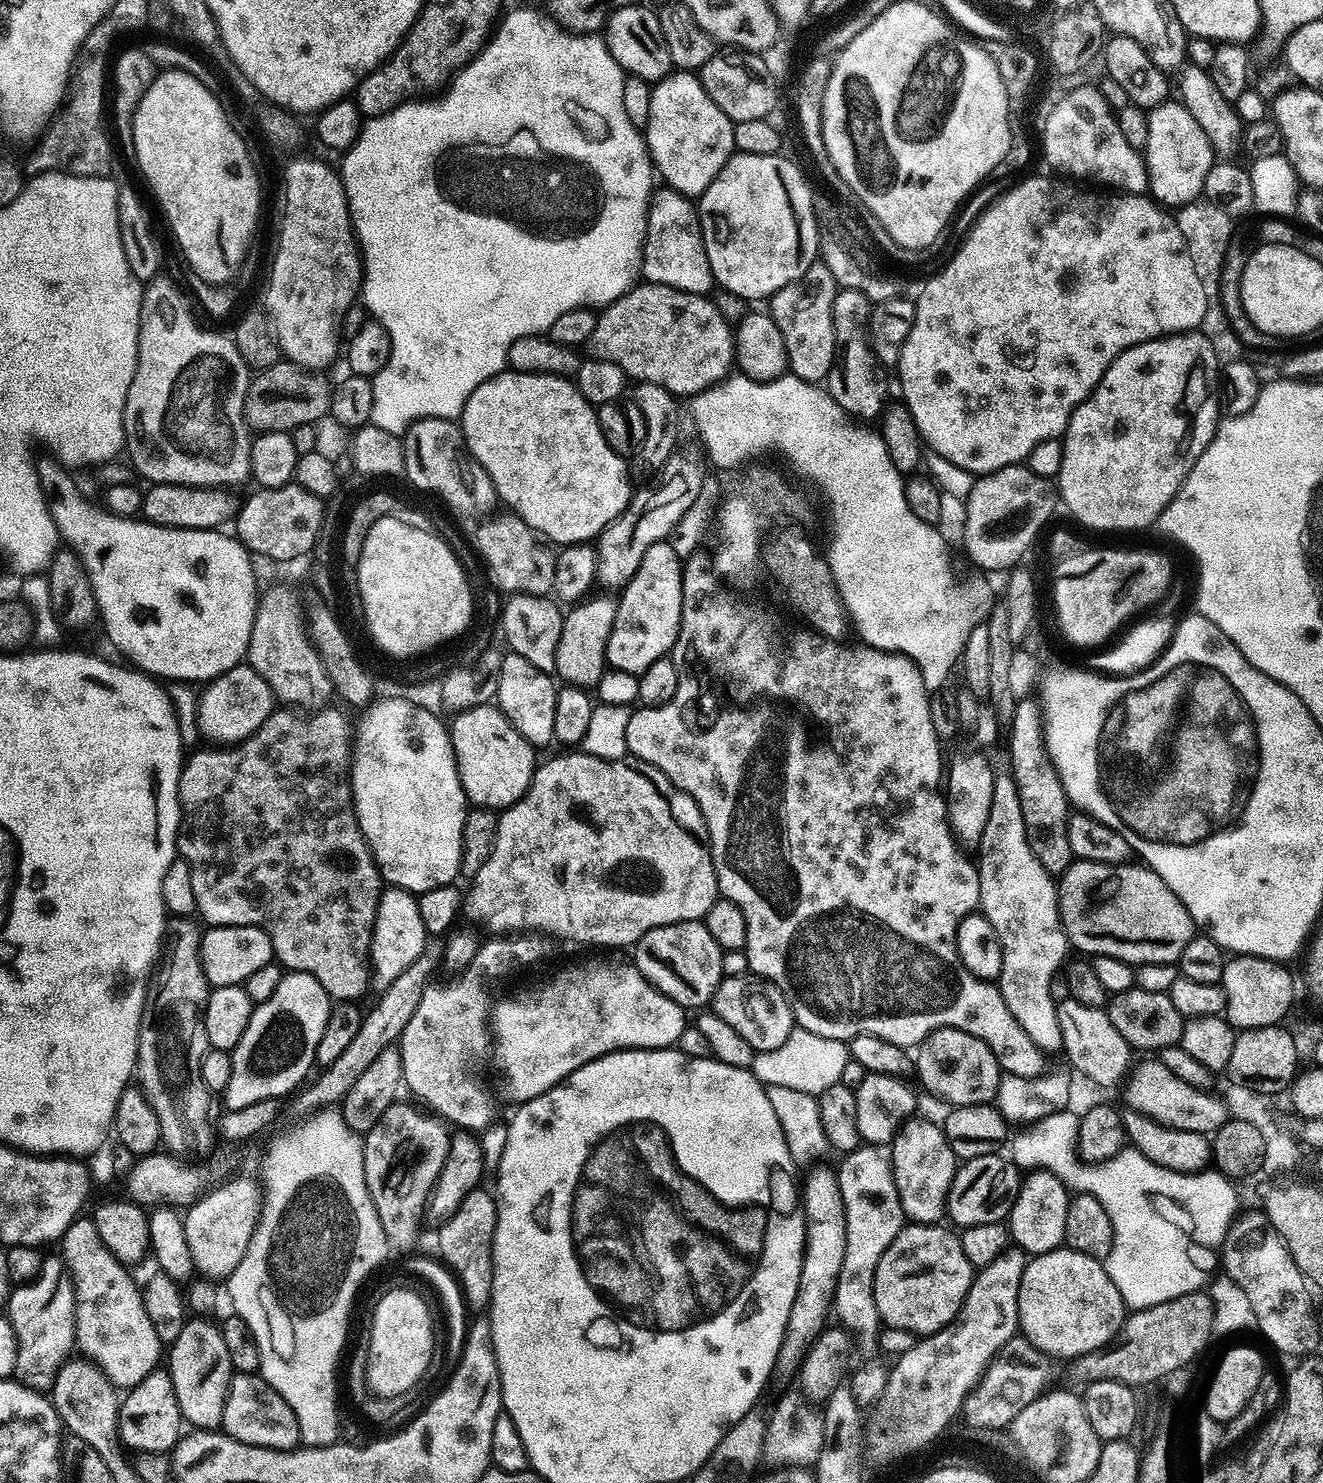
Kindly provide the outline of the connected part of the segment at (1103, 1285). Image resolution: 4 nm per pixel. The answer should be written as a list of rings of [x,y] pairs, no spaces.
[[[1061,1246],[1025,1263],[1022,1286],[1018,1286],[1019,1331],[1048,1357],[1075,1358],[1112,1343],[1125,1315],[1118,1286],[1108,1276],[1107,1267],[1094,1257]]]

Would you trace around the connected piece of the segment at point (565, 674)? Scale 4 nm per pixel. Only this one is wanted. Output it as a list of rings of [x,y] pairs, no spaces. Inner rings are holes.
[[[589,595],[571,605],[564,616],[561,637],[558,640],[555,675],[568,686],[591,689],[606,671],[606,646],[616,617],[616,600],[608,596]]]

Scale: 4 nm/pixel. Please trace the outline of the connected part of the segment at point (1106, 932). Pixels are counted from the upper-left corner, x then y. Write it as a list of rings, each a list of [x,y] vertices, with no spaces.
[[[1073,859],[1066,871],[1058,876],[1058,899],[1060,901],[1060,925],[1068,936],[1069,945],[1089,957],[1109,956],[1133,966],[1158,962],[1176,964],[1182,950],[1194,935],[1194,925],[1186,906],[1158,878],[1158,874],[1140,862],[1127,864],[1099,864],[1093,860]]]

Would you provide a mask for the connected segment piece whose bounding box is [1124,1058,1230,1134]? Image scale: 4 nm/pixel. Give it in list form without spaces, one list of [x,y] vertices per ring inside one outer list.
[[[1157,1059],[1145,1060],[1148,1060],[1145,1064],[1137,1063],[1131,1069],[1128,1080],[1130,1084],[1124,1090],[1124,1100],[1128,1103],[1125,1105],[1131,1111],[1146,1114],[1174,1130],[1205,1134],[1217,1132],[1230,1119],[1227,1106],[1215,1096],[1215,1091],[1195,1088],[1190,1086],[1190,1082],[1182,1082],[1182,1078],[1170,1074],[1166,1066],[1159,1064]]]

